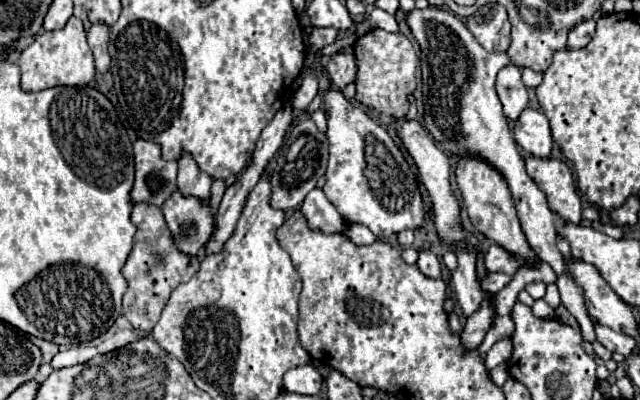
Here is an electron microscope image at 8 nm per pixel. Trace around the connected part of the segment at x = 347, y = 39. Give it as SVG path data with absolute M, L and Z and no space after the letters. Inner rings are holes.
M344 35L342 39L338 39L338 41L334 41L332 45L324 47L324 49L320 51L320 55L332 55L332 53L336 53L336 51L338 51L338 49L342 49L342 47L346 47L346 45L352 45L356 39L358 39L356 35Z

